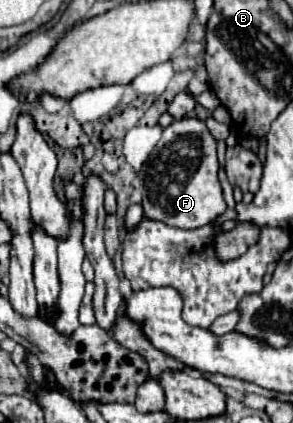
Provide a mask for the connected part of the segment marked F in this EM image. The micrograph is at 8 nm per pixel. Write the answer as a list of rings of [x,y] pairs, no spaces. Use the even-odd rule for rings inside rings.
[[[199,118],[175,120],[163,130],[161,140],[137,176],[137,186],[143,194],[143,216],[181,230],[195,230],[213,222],[227,210],[217,170],[217,142],[209,134],[205,122]]]

